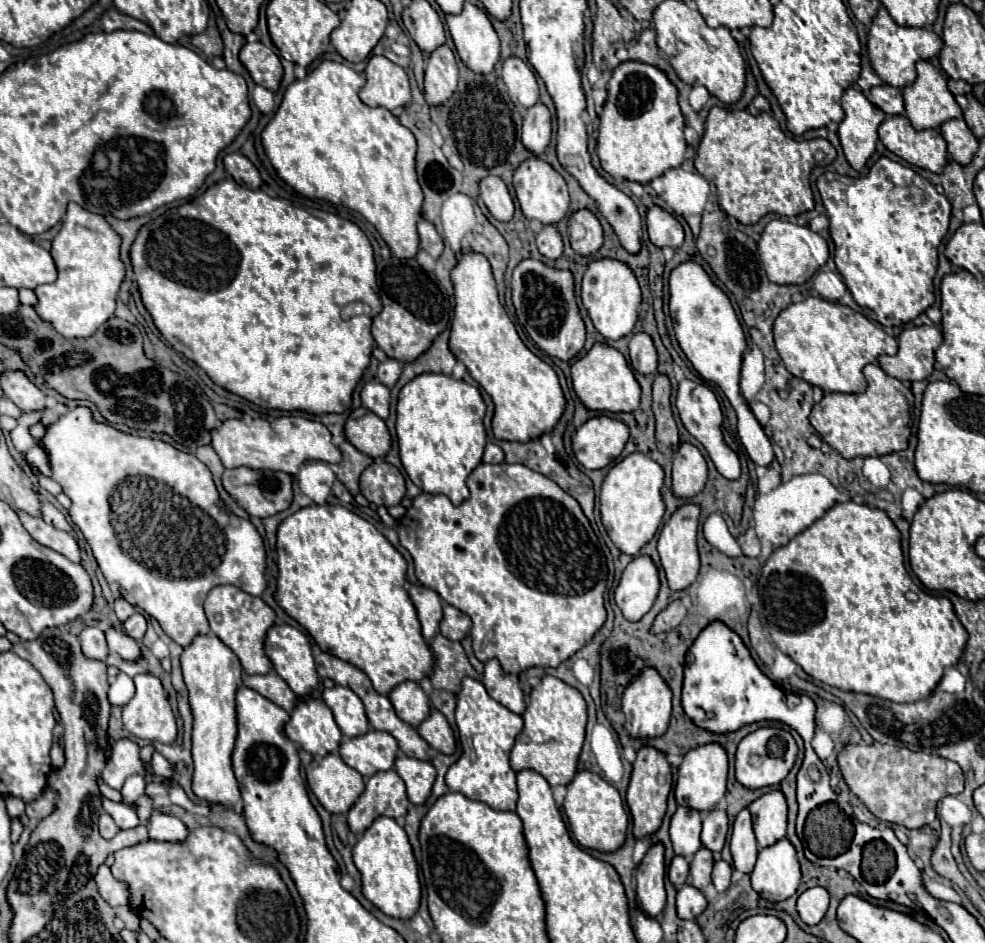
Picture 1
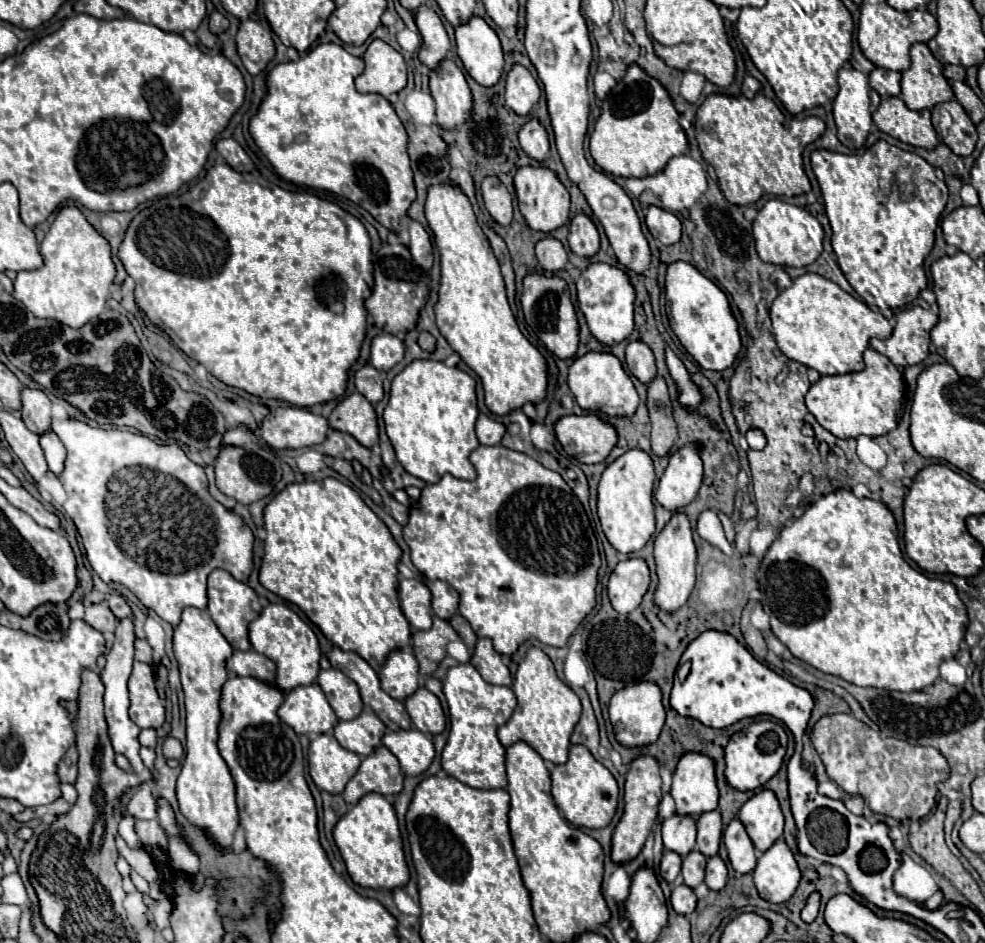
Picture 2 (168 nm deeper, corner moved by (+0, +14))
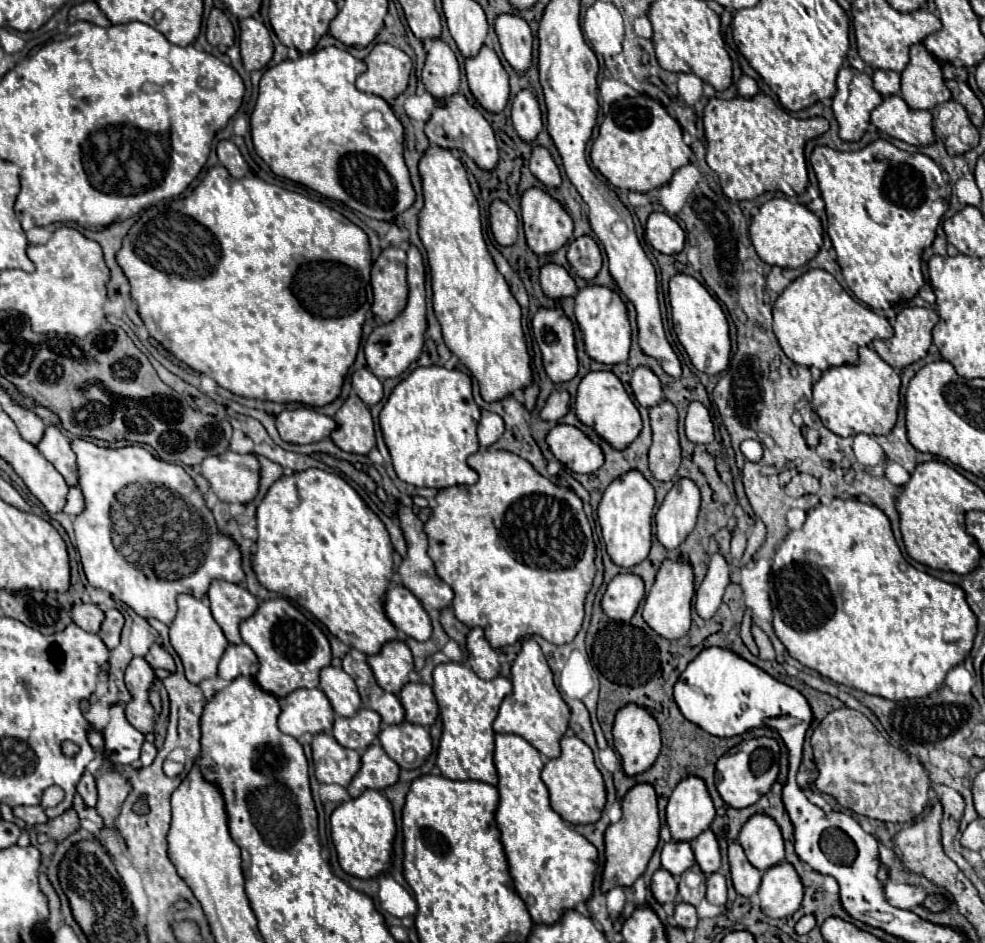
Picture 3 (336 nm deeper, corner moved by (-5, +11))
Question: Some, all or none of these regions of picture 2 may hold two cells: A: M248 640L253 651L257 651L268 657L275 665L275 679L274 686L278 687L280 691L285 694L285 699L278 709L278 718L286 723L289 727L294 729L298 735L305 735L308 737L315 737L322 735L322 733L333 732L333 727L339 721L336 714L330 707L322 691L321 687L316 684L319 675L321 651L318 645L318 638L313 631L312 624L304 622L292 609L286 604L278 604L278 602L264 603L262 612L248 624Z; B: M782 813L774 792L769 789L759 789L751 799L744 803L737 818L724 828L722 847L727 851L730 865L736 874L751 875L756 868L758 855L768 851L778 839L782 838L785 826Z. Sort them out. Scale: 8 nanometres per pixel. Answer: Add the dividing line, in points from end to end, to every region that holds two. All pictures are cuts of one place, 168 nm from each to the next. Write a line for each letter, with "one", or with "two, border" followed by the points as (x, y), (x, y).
A: two, border (315, 682), (295, 686), (284, 693)
B: two, border (737, 817), (747, 836), (758, 854)

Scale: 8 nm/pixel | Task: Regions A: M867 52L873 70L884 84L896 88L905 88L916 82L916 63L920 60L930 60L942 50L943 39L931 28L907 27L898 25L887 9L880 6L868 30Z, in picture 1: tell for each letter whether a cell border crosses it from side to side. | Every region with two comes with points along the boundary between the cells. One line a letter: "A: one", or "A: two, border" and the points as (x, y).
A: one

